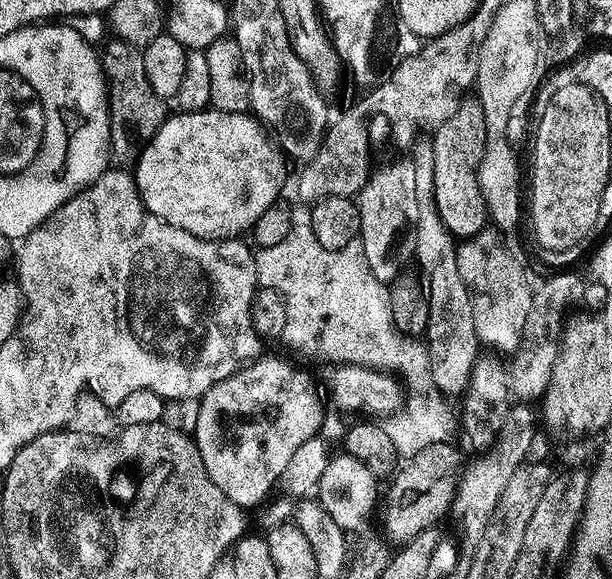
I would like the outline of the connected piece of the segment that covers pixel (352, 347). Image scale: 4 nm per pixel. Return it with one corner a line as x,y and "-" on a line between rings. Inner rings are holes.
307,223
293,224
290,235
277,243
275,247
257,248
256,279
263,288
278,291
282,303
286,303
286,327
282,338
283,344
293,345
296,349
305,349
308,353
320,352
328,361
336,361
337,366
360,365
362,368
383,370
393,374
402,382
406,390
406,400
399,412
389,416
386,428
390,443
394,443
397,454
407,459
431,444
451,442
458,433
458,417
452,414
447,405
445,394
437,389
432,378
432,360
428,346
415,336
407,336
396,329
391,317
389,290
385,284
374,279
370,263
366,263
364,249
359,240
351,241
338,251
330,251
314,239
314,231

